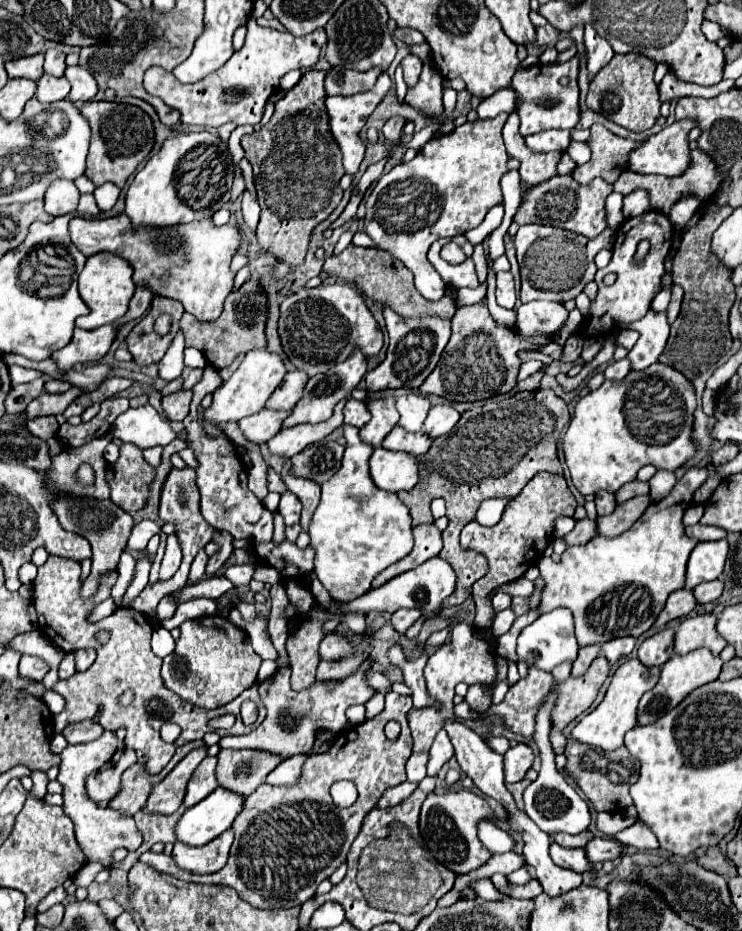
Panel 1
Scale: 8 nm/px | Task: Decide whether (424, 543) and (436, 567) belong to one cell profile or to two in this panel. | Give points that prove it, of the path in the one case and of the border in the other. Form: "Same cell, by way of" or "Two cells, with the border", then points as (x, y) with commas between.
Two cells, with the border (372, 588), (378, 588), (391, 578), (417, 568), (423, 562), (439, 555)

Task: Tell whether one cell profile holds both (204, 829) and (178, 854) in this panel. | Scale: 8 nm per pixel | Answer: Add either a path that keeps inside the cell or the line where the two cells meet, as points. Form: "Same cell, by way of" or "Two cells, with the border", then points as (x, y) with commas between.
Two cells, with the border (178, 841), (185, 842), (185, 844), (190, 844), (191, 846), (204, 846), (212, 842), (217, 836), (224, 834), (225, 830), (231, 829)

